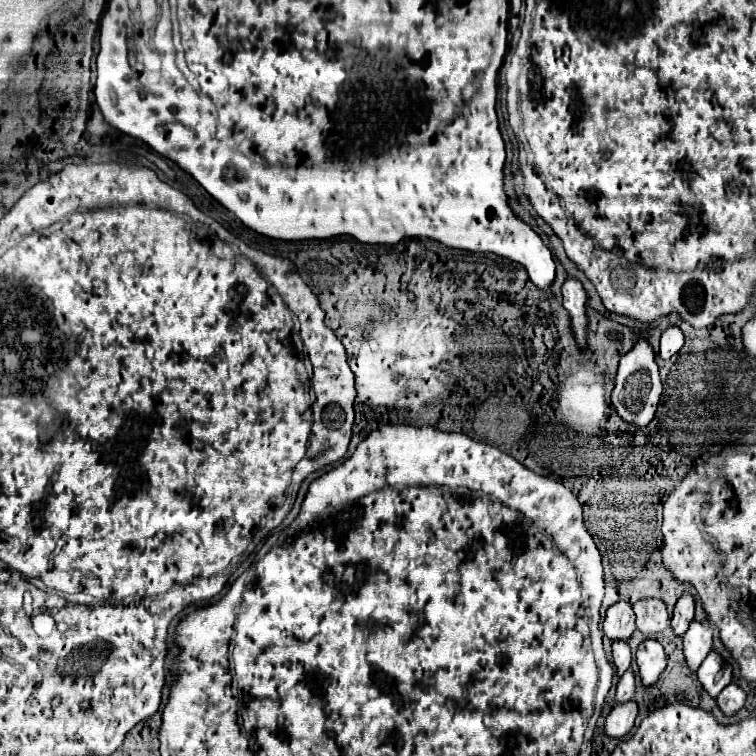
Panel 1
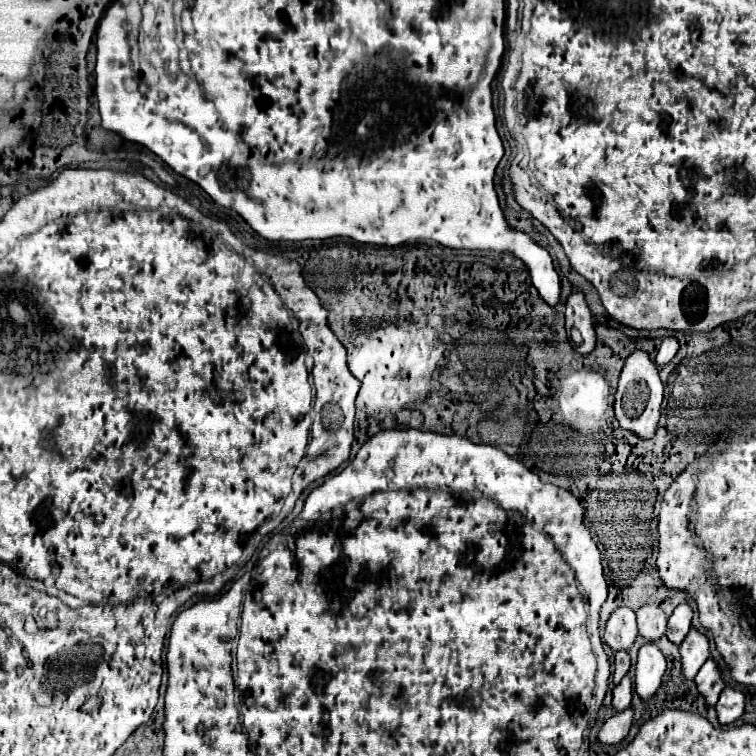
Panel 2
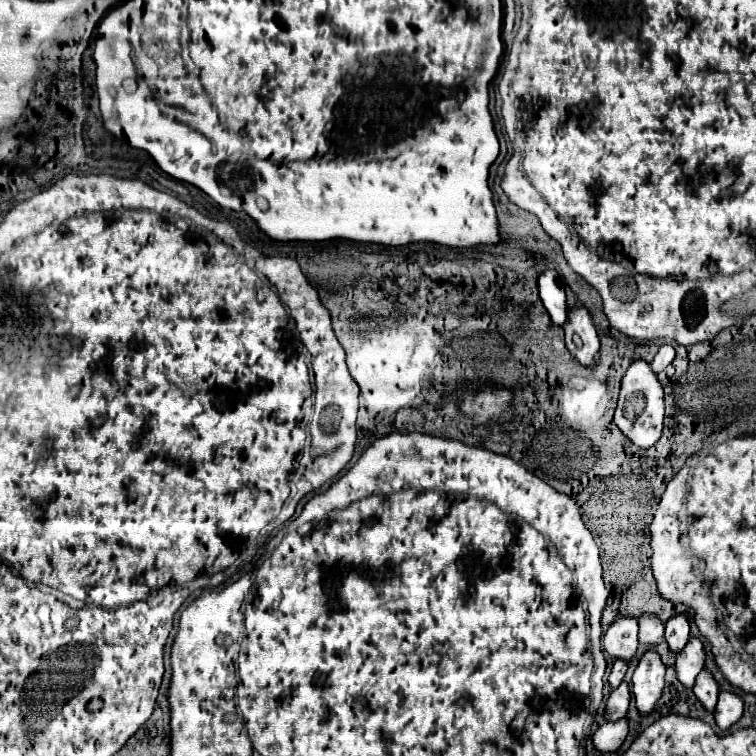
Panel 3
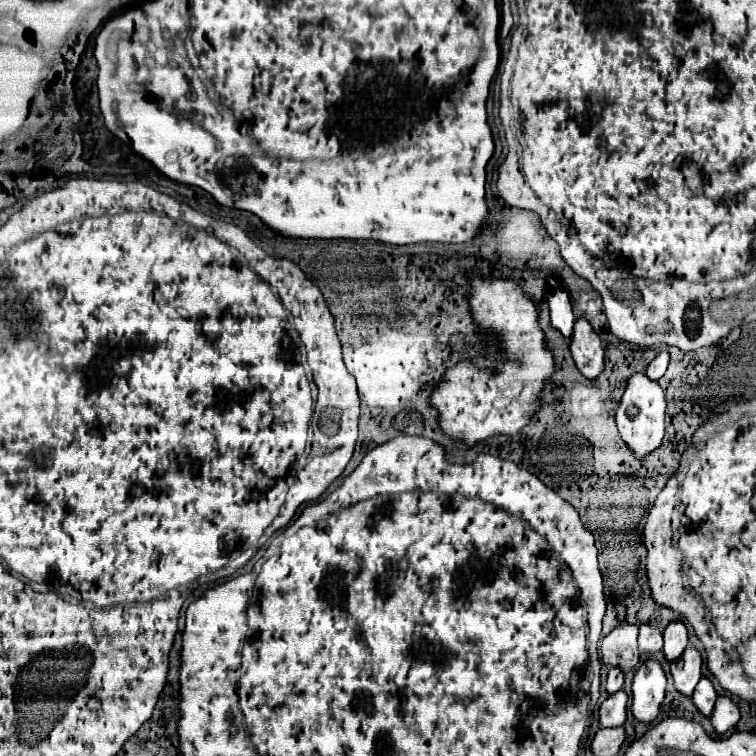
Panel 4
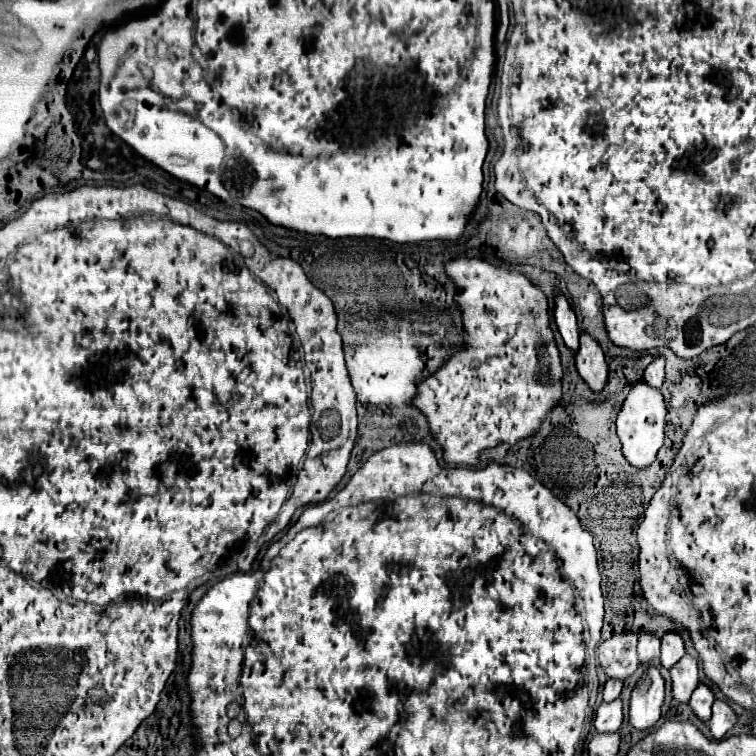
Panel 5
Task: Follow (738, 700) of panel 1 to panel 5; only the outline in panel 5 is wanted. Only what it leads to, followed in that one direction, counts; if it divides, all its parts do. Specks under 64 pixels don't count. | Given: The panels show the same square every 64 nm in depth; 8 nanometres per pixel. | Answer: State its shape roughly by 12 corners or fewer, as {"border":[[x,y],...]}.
{"border":[[716,700],[708,722],[718,740],[732,730],[736,714],[726,702]]}

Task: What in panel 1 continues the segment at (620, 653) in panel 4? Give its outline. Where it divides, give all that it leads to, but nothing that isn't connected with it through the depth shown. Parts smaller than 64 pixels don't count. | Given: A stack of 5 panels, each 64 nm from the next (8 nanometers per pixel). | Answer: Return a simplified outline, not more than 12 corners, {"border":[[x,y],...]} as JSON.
{"border":[[628,602],[608,608],[604,634],[610,642],[628,642],[636,630]]}

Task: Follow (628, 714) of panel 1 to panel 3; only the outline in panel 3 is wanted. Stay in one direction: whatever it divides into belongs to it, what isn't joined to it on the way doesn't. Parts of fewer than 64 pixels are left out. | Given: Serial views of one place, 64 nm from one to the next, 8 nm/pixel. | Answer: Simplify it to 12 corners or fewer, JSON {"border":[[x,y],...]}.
{"border":[[628,720],[600,726],[594,736],[598,752],[616,752],[628,736]]}

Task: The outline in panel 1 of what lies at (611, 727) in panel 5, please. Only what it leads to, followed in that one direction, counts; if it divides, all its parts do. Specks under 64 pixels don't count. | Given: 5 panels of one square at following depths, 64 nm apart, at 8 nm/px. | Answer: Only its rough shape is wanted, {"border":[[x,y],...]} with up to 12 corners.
{"border":[[628,670],[616,686],[616,702],[634,698],[634,674]]}

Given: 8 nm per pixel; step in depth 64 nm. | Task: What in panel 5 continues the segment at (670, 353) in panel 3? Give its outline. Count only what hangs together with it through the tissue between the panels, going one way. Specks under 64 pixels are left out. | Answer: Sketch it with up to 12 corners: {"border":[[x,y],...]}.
{"border":[[664,358],[644,370],[644,382],[660,388],[664,382]]}

